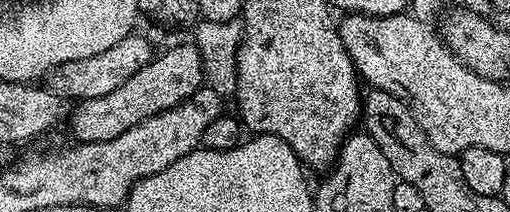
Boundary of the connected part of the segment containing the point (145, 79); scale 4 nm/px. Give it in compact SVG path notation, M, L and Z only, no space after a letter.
M192 42L178 44L175 48L168 49L163 56L155 55L139 72L132 74L132 78L124 82L124 86L116 86L112 94L104 98L77 101L68 120L68 125L74 131L73 139L91 144L120 138L124 130L132 130L132 126L184 102L192 94L196 94L196 90L203 87L203 84L202 59L198 47Z

